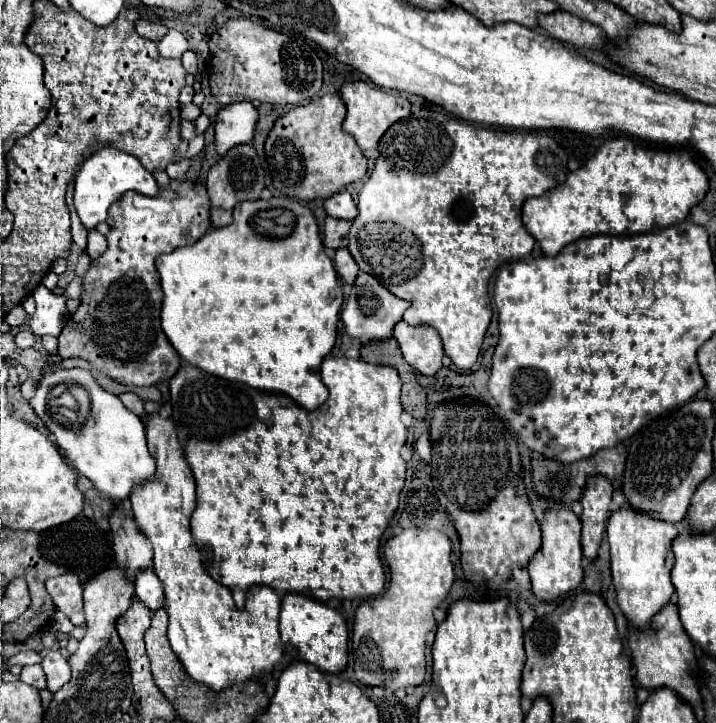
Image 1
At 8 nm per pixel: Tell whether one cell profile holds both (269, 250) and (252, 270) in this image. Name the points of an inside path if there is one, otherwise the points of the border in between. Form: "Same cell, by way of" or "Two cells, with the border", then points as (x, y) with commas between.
Same cell, by way of (263, 261)

